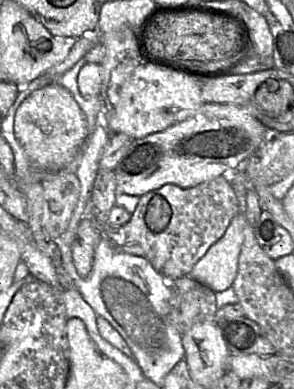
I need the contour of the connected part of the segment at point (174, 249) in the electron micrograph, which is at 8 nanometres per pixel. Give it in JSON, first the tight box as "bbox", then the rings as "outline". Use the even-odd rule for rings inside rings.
{"bbox":[85,176,240,280],"outline":[[[224,176],[204,182],[192,188],[181,188],[174,184],[165,184],[161,188],[140,196],[131,219],[123,226],[112,226],[90,205],[90,211],[85,218],[91,218],[95,224],[102,227],[102,239],[107,238],[117,245],[139,245],[145,252],[145,258],[153,268],[170,280],[190,276],[195,264],[205,255],[226,232],[233,217],[240,211],[239,201],[232,183]]]}

